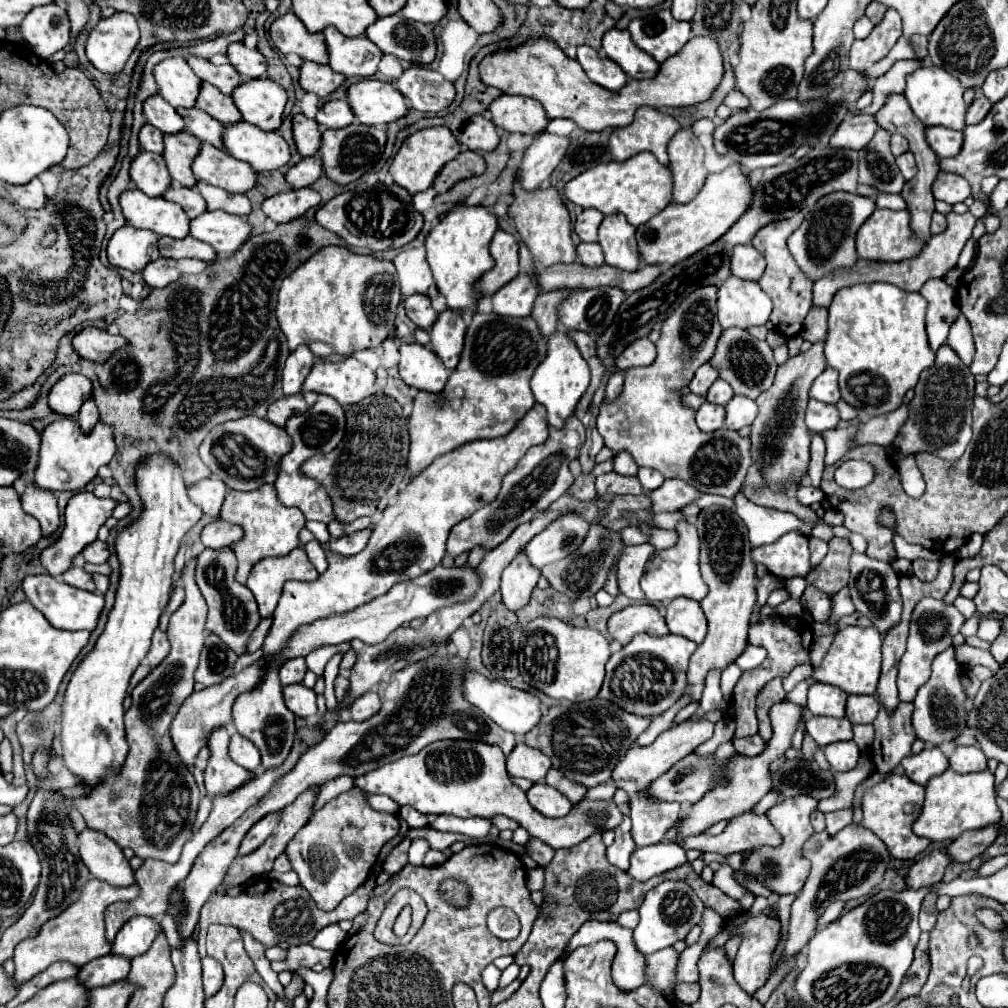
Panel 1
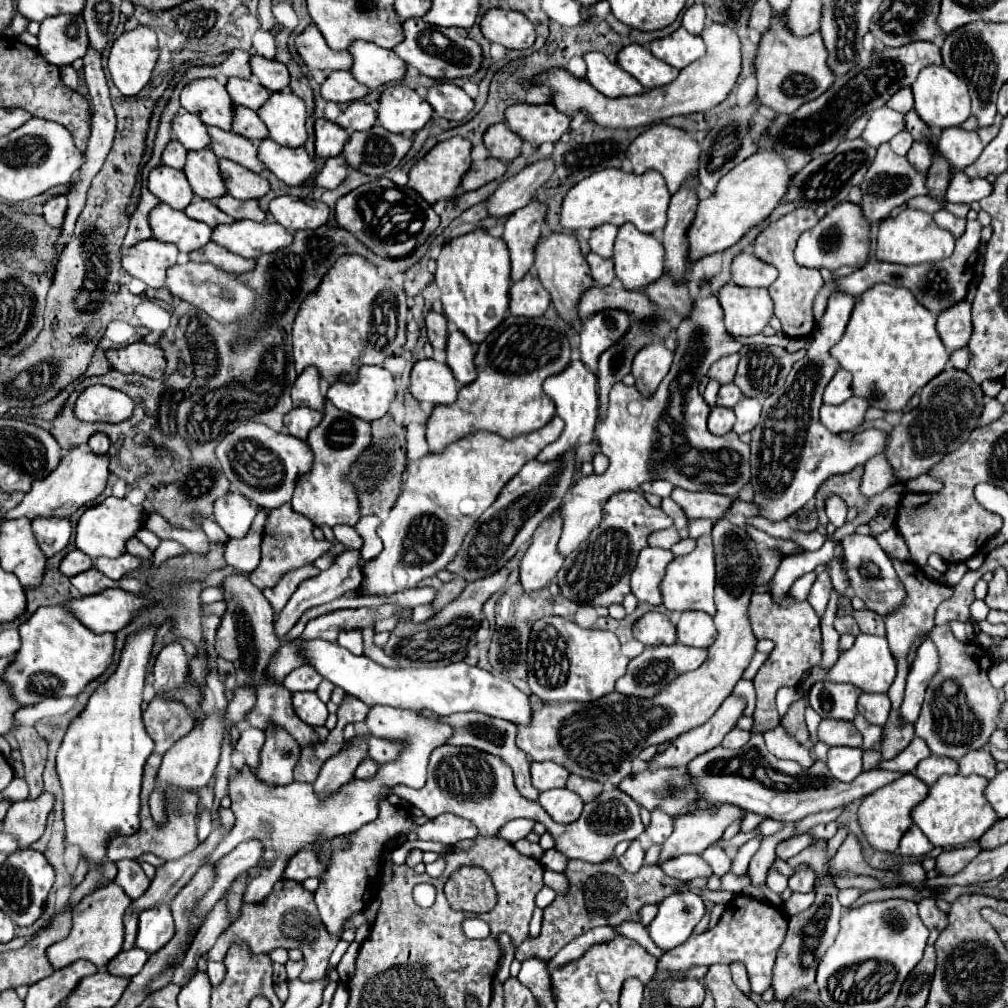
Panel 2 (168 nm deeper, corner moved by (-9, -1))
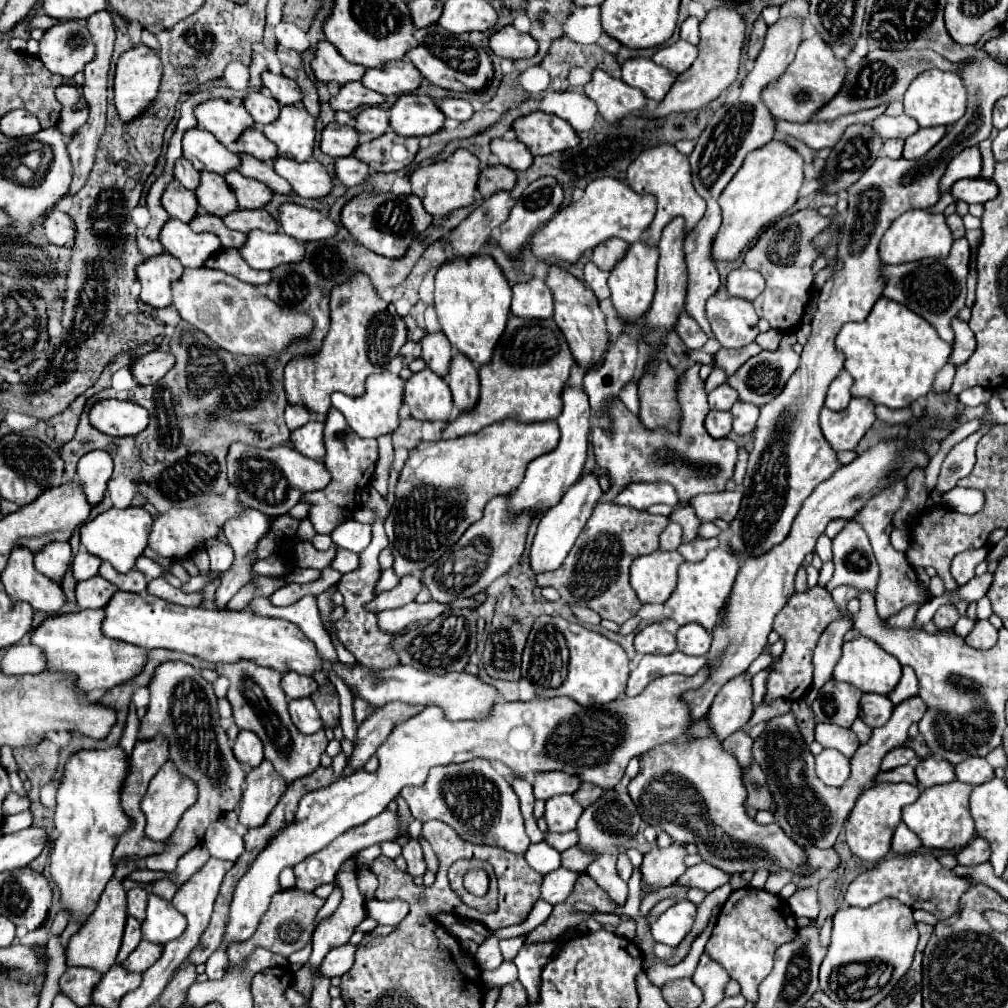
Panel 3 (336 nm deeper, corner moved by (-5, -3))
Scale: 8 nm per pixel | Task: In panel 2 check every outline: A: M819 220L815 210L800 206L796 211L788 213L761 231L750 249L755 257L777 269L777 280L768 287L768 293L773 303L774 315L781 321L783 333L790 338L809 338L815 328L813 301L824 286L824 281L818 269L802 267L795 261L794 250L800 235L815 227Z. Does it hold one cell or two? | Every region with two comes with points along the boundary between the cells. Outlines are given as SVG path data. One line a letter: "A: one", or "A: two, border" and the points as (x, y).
A: one

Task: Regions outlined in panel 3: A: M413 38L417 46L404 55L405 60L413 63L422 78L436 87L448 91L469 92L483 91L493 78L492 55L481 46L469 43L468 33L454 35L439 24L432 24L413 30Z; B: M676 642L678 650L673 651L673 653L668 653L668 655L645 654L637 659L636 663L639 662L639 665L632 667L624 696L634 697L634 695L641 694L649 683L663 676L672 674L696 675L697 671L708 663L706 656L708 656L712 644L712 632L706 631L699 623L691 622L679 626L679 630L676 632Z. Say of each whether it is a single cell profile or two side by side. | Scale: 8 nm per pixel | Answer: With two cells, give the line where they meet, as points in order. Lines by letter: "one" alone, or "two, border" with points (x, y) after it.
A: one
B: two, border (678, 650), (680, 649), (687, 654), (705, 656)

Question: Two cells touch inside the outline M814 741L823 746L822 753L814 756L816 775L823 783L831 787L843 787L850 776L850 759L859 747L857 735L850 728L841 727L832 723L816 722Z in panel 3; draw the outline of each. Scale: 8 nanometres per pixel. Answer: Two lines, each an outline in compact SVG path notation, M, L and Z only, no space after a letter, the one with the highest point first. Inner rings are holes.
M816 722L814 741L823 748L840 751L846 758L851 758L860 744L852 729L823 722Z
M823 748L822 753L814 756L817 778L828 786L843 787L850 776L849 760L840 751Z

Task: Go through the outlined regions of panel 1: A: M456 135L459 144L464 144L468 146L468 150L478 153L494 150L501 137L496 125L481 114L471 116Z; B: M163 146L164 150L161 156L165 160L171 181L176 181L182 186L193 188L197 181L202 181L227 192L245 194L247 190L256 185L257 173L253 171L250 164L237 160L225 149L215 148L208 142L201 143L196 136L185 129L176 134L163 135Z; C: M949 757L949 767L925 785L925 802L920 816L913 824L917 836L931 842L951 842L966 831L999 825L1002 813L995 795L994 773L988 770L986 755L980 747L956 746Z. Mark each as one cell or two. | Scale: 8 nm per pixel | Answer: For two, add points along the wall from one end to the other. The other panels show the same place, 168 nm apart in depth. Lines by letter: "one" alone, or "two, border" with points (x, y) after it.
A: one
B: two, border (201, 143), (190, 165), (191, 172), (196, 181)
C: two, border (949, 767), (960, 773), (977, 772), (987, 769)

